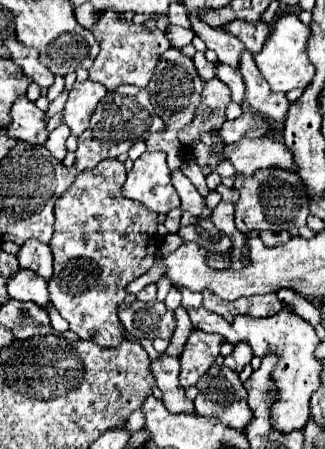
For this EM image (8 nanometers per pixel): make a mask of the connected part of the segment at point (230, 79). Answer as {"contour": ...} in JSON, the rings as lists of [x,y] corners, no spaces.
{"contour":[[[217,61],[217,69],[215,69],[215,77],[219,81],[223,81],[229,89],[231,89],[231,99],[239,105],[245,105],[243,101],[243,79],[239,77],[239,69],[233,69],[229,65],[223,65]]]}

